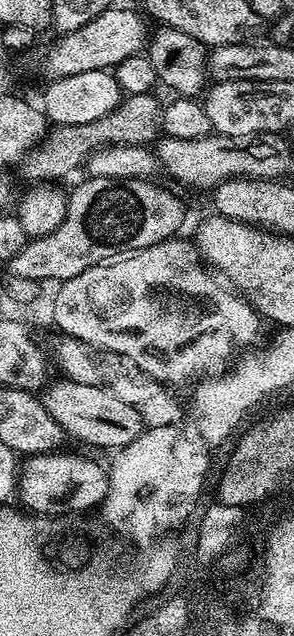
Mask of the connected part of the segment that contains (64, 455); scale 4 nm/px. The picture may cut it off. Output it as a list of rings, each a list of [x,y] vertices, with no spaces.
[[[57,450],[23,457],[18,468],[18,500],[29,513],[50,517],[71,517],[99,509],[108,492],[109,469],[96,460]]]

